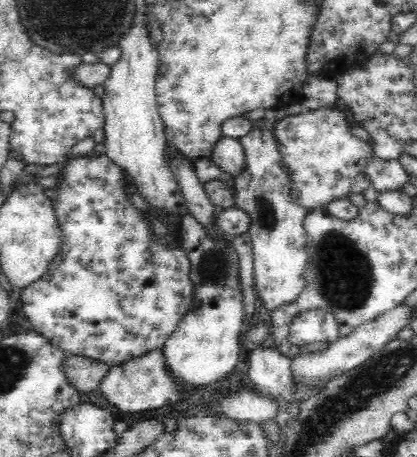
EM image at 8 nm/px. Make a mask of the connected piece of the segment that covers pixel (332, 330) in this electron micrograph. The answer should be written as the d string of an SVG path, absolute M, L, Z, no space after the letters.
M324 310L301 312L294 319L288 337L290 344L300 348L321 342L329 345L341 338L334 316Z

